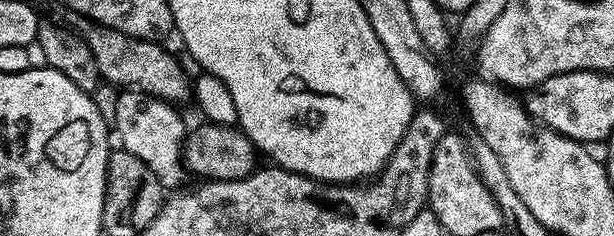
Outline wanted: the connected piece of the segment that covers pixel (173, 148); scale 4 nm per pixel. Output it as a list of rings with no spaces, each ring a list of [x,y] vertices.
[[[124,90],[116,98],[116,126],[114,122],[114,134],[120,137],[119,145],[126,152],[134,152],[134,156],[138,156],[138,160],[142,160],[142,164],[146,164],[146,168],[150,168],[150,172],[156,177],[161,187],[168,186],[179,187],[180,181],[186,178],[186,167],[182,157],[182,143],[186,137],[186,125],[180,119],[180,114],[175,105],[171,102],[164,102],[160,98],[155,98],[149,94],[144,94],[140,90]]]

